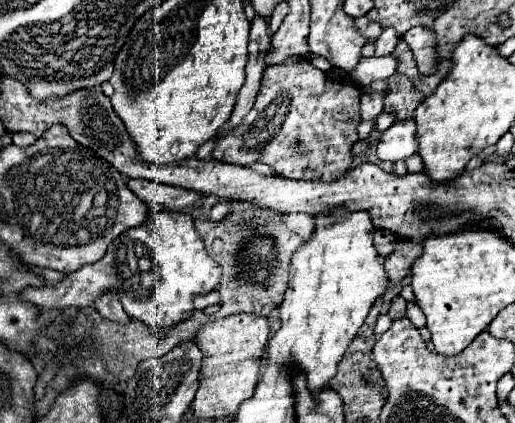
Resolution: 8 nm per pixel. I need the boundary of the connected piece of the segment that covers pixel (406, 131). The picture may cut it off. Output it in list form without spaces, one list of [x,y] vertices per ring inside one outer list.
[[[399,121],[393,123],[379,139],[377,145],[377,157],[381,161],[405,161],[411,155],[417,153],[417,131],[415,131],[415,121]]]

